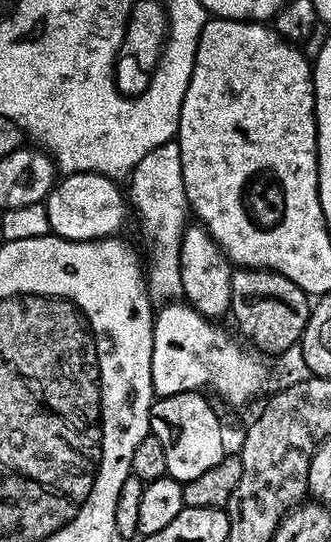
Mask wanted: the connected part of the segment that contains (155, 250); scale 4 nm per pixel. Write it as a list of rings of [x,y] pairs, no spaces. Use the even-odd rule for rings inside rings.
[[[166,141],[148,152],[130,172],[129,182],[130,188],[126,190],[129,205],[131,202],[145,230],[150,232],[150,260],[147,260],[144,270],[146,294],[152,306],[161,308],[181,297],[183,292],[183,280],[180,278],[180,244],[183,243],[183,232],[188,225],[190,209],[184,190],[183,165],[180,164],[178,142]]]

